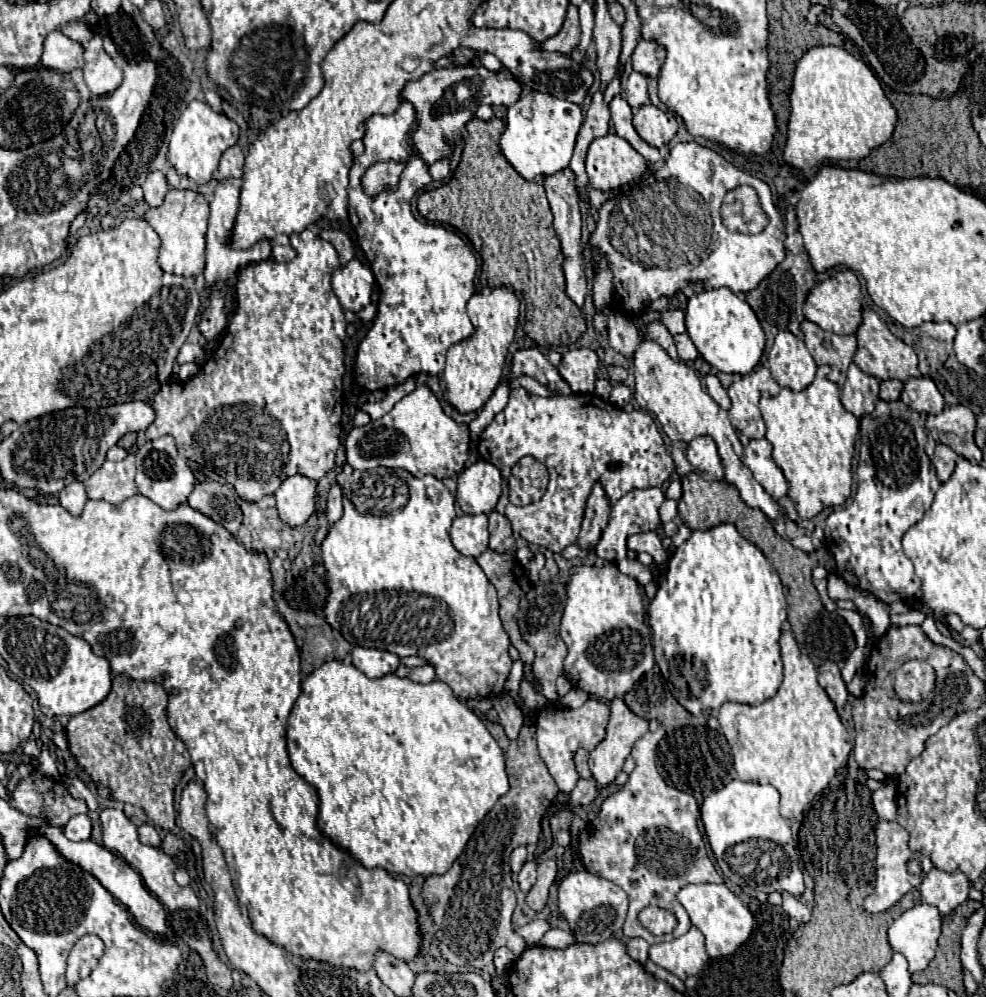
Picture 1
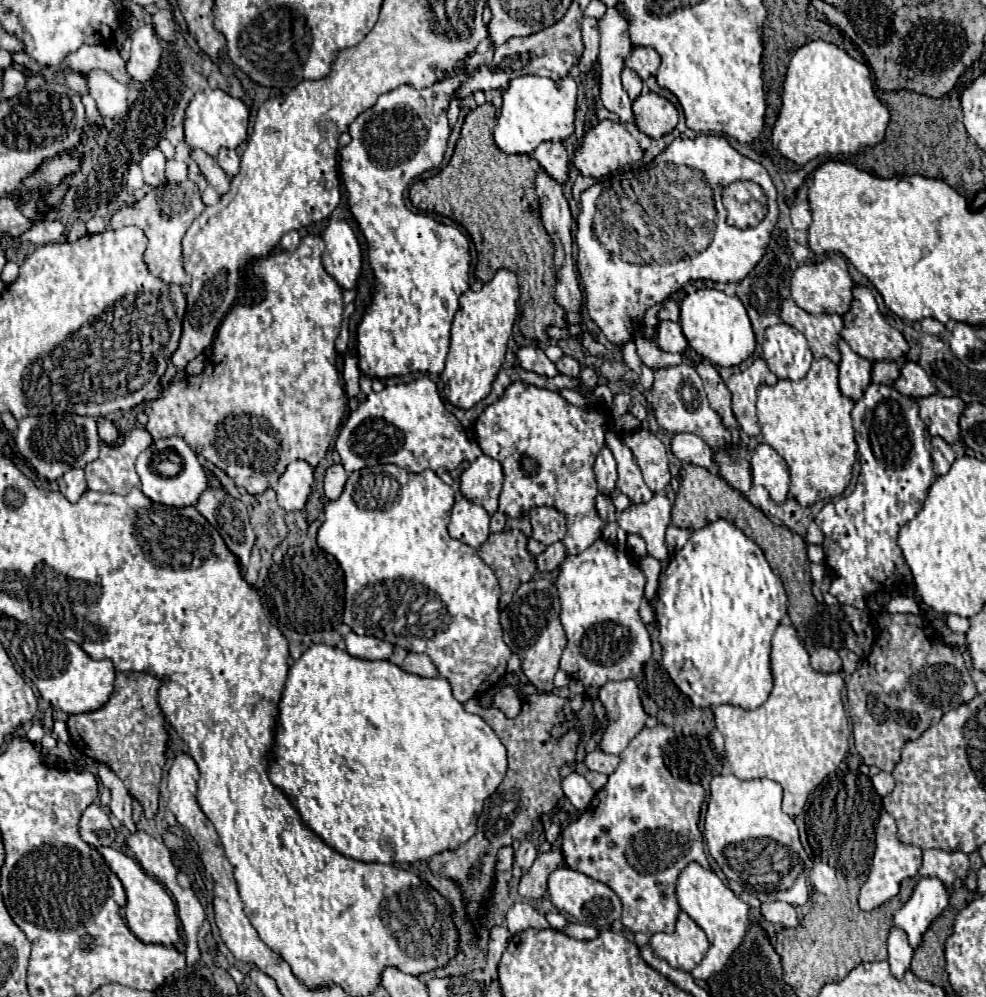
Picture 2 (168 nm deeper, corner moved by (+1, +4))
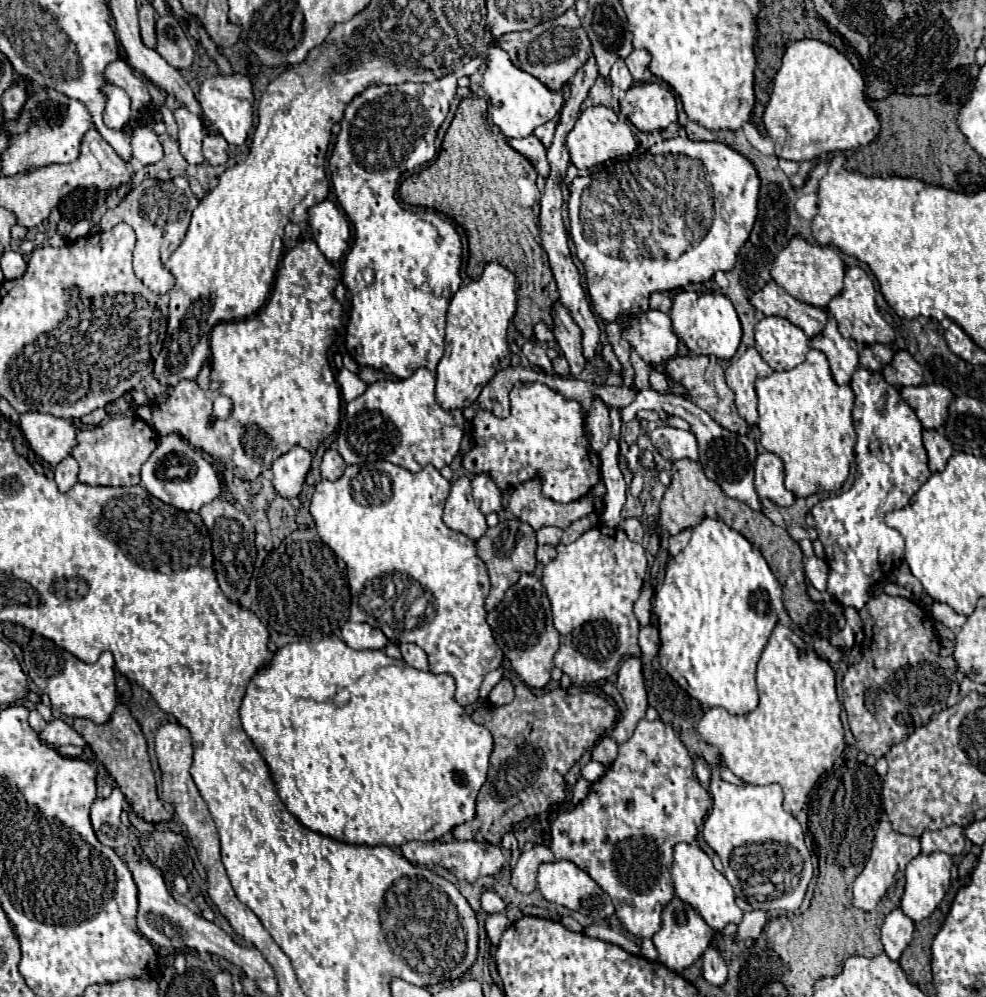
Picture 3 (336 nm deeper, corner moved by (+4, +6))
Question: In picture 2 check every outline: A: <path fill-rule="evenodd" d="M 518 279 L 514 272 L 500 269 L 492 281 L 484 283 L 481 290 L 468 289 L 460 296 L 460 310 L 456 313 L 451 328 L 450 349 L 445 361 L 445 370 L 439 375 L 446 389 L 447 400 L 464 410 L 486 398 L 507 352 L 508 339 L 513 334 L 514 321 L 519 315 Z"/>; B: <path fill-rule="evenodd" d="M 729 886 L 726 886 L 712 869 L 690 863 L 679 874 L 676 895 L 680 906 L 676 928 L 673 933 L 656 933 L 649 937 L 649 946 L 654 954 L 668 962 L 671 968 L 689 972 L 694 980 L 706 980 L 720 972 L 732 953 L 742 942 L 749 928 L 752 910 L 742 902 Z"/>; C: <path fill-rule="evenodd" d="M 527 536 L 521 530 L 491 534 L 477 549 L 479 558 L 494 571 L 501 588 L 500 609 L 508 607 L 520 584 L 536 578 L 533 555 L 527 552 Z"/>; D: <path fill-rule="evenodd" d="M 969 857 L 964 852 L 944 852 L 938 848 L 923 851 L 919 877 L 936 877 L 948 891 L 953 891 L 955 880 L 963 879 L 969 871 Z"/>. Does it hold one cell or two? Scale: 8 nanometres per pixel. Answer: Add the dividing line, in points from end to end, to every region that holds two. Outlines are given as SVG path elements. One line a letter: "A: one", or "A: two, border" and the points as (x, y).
A: one
B: two, border (681, 912), (683, 911), (705, 933), (708, 940), (707, 950), (699, 964), (690, 973)
C: one
D: one

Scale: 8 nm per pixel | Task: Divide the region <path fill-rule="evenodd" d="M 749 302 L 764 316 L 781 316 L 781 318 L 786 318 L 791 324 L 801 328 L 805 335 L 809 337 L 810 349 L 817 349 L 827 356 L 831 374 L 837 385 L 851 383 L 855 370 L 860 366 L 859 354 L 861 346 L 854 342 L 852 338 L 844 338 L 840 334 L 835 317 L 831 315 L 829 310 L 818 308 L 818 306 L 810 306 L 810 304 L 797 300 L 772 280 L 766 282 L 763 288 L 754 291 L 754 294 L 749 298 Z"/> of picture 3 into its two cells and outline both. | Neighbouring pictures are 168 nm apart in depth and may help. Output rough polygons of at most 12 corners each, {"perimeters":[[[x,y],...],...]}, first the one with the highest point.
{"perimeters":[[[772,280],[749,302],[764,316],[786,318],[809,338],[826,309],[797,300]],[[835,317],[809,338],[827,356],[837,385],[850,384],[859,367],[860,345],[844,338]]]}

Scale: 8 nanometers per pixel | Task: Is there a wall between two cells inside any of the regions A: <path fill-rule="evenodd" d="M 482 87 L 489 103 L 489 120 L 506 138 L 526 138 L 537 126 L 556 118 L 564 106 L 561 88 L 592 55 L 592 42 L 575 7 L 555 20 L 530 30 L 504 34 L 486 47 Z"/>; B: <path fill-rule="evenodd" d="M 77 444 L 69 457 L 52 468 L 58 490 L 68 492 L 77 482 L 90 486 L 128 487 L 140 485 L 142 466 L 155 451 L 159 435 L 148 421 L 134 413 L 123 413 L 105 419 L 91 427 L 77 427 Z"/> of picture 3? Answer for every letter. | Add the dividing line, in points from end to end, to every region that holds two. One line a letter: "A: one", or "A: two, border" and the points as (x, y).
A: two, border (495, 40), (515, 65), (534, 75), (550, 89), (560, 91)
B: two, border (70, 454), (79, 468), (78, 481)

